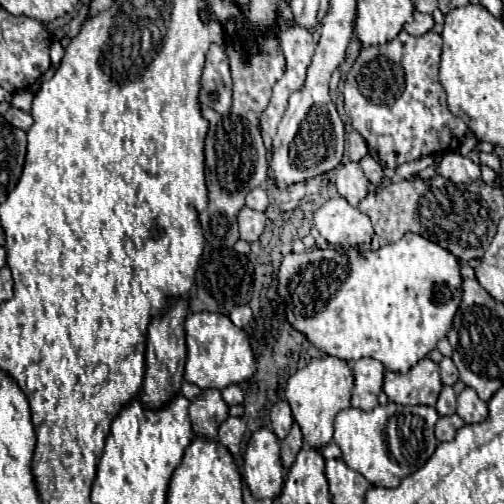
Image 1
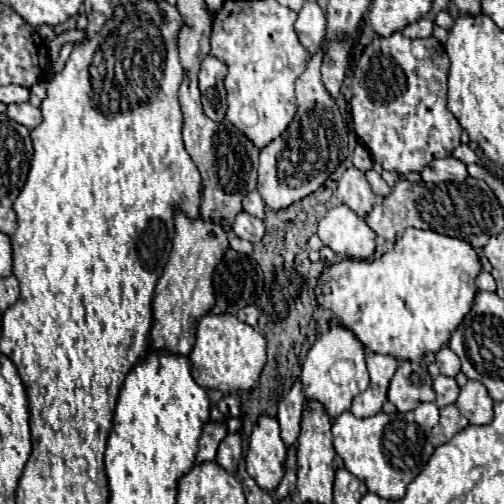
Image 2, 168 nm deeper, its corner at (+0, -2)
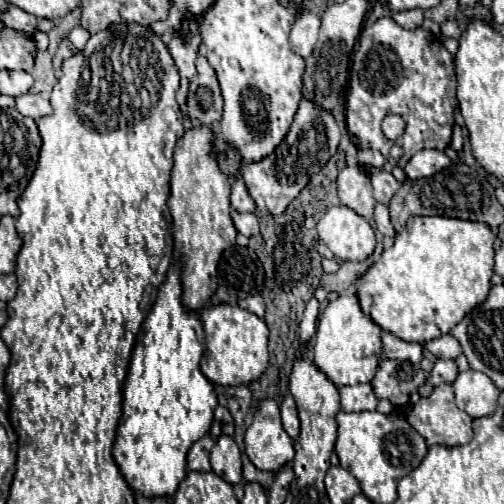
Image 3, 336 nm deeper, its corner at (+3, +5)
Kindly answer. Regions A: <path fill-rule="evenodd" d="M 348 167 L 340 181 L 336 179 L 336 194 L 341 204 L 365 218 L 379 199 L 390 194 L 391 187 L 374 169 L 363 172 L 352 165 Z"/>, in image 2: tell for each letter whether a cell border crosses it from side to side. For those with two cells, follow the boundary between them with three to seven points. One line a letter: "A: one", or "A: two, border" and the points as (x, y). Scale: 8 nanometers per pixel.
A: two, border (365, 172), (364, 176), (367, 183), (378, 199)

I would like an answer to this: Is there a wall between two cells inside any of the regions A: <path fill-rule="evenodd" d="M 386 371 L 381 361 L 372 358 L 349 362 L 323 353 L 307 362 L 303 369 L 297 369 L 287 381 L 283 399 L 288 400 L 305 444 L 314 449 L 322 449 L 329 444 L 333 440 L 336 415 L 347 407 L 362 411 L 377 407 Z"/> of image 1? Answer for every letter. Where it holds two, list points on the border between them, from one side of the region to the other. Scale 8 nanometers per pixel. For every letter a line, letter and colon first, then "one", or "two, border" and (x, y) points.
A: two, border (351, 362), (354, 380), (350, 393), (351, 405)

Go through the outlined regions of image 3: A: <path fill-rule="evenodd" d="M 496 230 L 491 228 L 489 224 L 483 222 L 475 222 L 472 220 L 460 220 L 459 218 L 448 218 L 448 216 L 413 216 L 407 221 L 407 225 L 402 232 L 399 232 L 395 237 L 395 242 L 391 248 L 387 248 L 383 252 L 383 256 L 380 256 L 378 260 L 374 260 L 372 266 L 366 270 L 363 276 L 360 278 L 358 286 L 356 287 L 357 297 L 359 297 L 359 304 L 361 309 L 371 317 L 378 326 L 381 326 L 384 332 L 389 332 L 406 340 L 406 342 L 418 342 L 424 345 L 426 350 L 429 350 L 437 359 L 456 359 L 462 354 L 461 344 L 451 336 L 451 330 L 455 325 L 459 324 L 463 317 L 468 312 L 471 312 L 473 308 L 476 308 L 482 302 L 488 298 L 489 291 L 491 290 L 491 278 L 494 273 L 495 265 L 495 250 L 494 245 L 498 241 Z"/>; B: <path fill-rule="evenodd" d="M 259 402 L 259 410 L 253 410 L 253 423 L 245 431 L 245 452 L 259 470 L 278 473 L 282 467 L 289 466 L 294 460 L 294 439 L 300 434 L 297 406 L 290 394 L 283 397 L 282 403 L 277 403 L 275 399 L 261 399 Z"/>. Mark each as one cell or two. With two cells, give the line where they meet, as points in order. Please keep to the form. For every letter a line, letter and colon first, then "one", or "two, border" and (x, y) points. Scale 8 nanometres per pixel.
A: two, border (450, 333), (444, 333), (429, 339), (423, 344)
B: two, border (280, 403), (279, 412), (282, 426), (293, 439)

